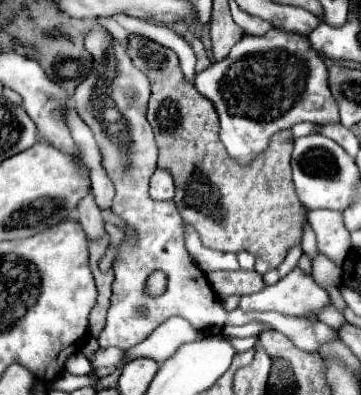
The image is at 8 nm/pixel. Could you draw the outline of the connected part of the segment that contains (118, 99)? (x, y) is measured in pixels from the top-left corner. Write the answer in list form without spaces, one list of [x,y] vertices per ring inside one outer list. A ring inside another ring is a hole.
[[[93,29],[85,37],[85,47],[93,57],[93,71],[75,89],[75,109],[93,131],[103,157],[103,167],[115,185],[111,211],[139,231],[137,245],[131,249],[123,249],[123,253],[119,253],[119,261],[115,263],[113,297],[107,325],[97,339],[99,345],[131,349],[137,343],[145,341],[155,331],[155,327],[171,315],[185,317],[195,329],[201,331],[225,325],[245,325],[253,319],[265,321],[287,335],[299,349],[313,349],[313,353],[319,353],[323,343],[339,341],[337,331],[321,323],[319,319],[309,321],[287,317],[281,313],[245,313],[241,309],[229,313],[223,309],[205,273],[193,263],[185,247],[185,223],[181,221],[175,203],[151,201],[149,197],[149,177],[157,167],[157,145],[153,139],[153,129],[145,117],[147,101],[151,95],[147,77],[131,63],[125,49],[105,29]],[[155,269],[167,273],[167,291],[159,297],[147,297],[143,293],[143,287],[149,273]],[[139,309],[145,309],[145,313],[139,313]]]

